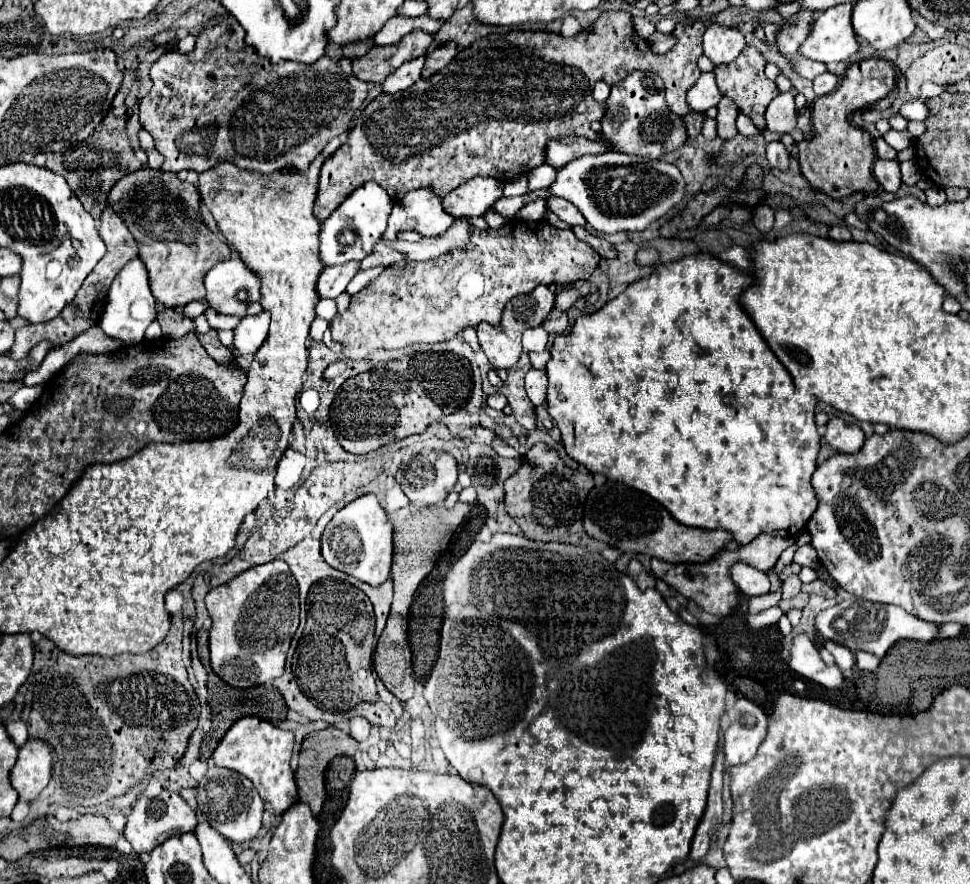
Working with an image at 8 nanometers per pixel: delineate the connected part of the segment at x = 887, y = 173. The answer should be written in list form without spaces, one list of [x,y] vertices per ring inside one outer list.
[[[878,158],[874,162],[874,176],[886,192],[898,192],[900,184],[902,184],[902,174],[900,174],[898,160],[880,160]]]

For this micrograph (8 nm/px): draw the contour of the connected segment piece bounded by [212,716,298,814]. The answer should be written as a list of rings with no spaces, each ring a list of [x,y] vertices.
[[[244,716],[232,724],[232,728],[226,732],[226,736],[220,740],[212,754],[214,766],[224,766],[240,772],[242,776],[248,776],[254,784],[254,788],[260,792],[260,796],[270,802],[272,810],[276,814],[282,814],[288,810],[296,798],[296,782],[294,774],[290,770],[290,756],[292,756],[292,744],[294,734],[280,730],[272,726],[270,722],[256,718],[256,716]]]

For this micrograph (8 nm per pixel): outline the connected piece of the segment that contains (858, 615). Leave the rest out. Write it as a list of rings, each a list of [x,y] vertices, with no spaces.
[[[850,598],[828,610],[822,610],[816,616],[814,630],[824,640],[838,642],[838,644],[850,648],[852,652],[858,652],[858,650],[870,652],[876,658],[884,658],[886,652],[900,640],[928,642],[928,640],[936,638],[936,624],[924,622],[924,620],[908,614],[900,606],[876,604],[876,602],[868,602],[868,600],[858,600],[858,598]]]

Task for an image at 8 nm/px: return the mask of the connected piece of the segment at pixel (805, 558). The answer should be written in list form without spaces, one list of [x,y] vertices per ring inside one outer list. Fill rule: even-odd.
[[[804,544],[794,552],[794,562],[800,566],[808,566],[808,568],[816,568],[818,564],[818,556],[816,550],[812,548],[812,544]]]

